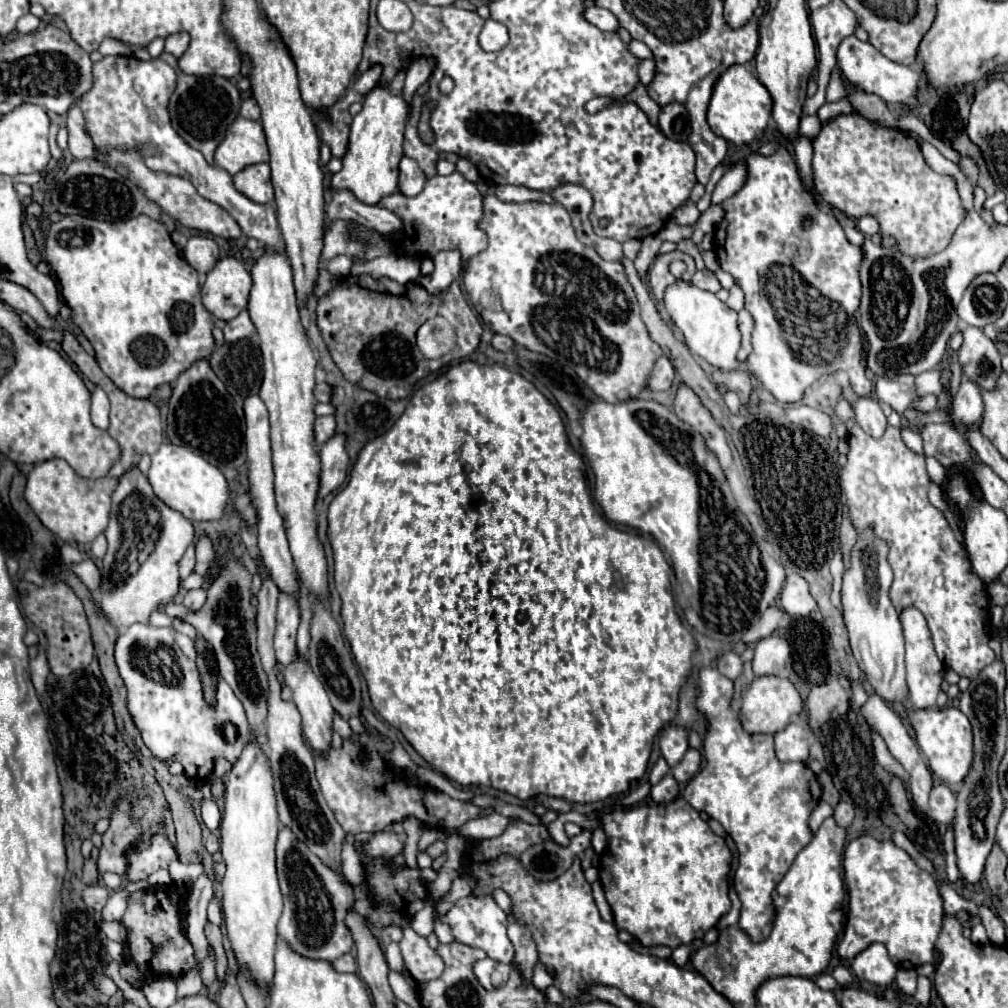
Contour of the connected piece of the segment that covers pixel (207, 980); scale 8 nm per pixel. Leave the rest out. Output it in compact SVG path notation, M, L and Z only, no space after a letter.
M209 948L209 958L205 962L201 962L201 976L203 976L203 984L209 986L217 976L215 976L215 958L213 958L213 950Z

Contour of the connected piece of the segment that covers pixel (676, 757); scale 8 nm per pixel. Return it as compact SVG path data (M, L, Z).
M669 726L663 730L661 734L661 756L665 758L665 762L669 764L669 768L677 766L685 754L685 750L689 748L687 744L687 730L681 726Z

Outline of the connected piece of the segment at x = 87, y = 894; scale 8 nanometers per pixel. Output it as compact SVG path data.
M97 884L97 886L87 886L85 892L83 892L85 904L87 904L89 908L93 908L95 912L101 912L101 910L103 910L107 898L109 898L107 888L105 888L105 886L99 886L99 884Z

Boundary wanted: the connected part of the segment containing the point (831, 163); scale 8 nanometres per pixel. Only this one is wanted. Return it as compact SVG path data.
M857 112L851 116L839 116L835 122L829 122L821 128L819 136L813 140L813 184L819 196L841 210L849 218L873 216L881 226L881 236L893 236L897 240L897 250L911 256L931 256L947 248L951 234L963 220L963 208L955 182L951 178L935 174L923 160L919 144L901 136L895 130L883 128L877 122L871 122Z

